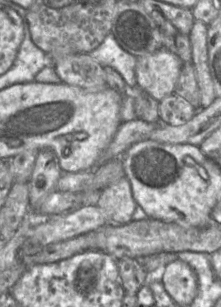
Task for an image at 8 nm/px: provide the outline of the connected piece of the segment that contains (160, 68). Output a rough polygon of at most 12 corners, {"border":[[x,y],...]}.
{"border":[[161,48],[136,58],[137,87],[158,102],[174,93],[183,66]]}

